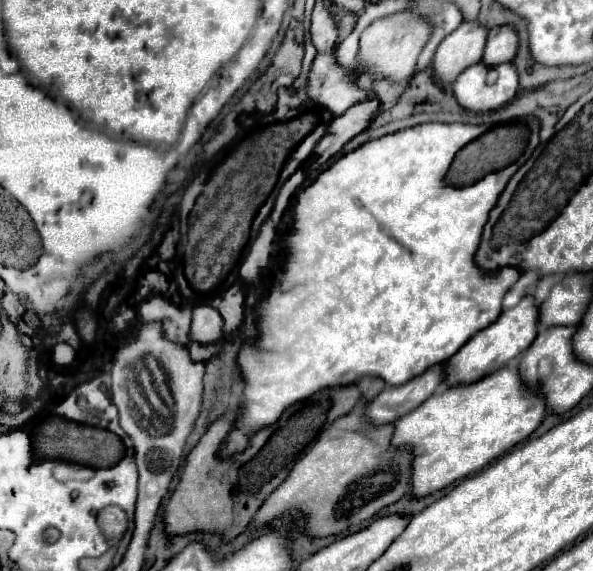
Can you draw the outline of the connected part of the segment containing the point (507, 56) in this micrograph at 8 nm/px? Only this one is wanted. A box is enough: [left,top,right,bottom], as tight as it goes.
[482,24,520,66]

